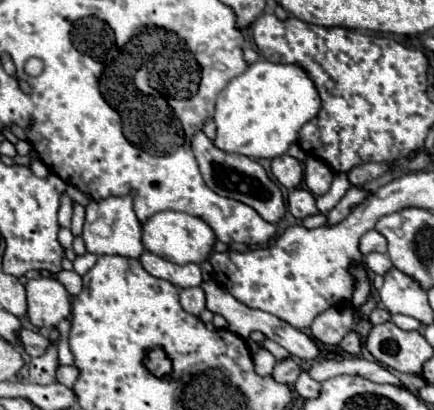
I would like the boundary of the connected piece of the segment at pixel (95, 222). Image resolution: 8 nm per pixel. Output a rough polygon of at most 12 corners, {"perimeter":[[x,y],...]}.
{"perimeter":[[130,197],[90,201],[88,253],[140,257],[142,225]]}

